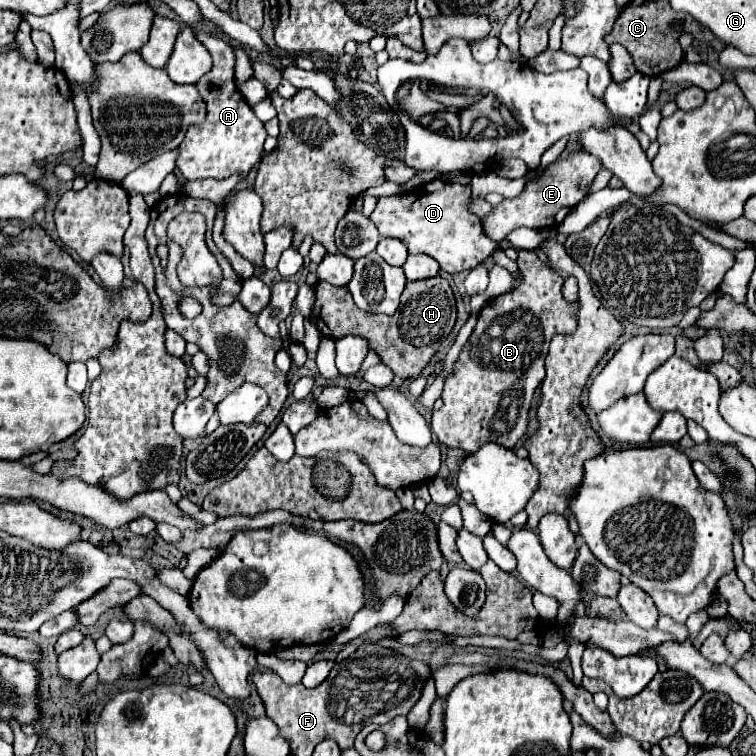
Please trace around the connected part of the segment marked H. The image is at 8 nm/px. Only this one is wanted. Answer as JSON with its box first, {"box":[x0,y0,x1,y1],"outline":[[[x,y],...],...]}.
{"box":[311,277,455,379],"outline":[[[431,277],[423,281],[407,281],[401,295],[401,305],[395,315],[373,315],[357,309],[347,287],[335,287],[327,281],[315,283],[315,305],[311,311],[311,321],[321,335],[329,339],[339,339],[345,335],[365,337],[369,349],[381,357],[381,363],[391,367],[395,377],[415,379],[429,365],[431,357],[441,347],[443,339],[451,333],[455,325],[455,297],[449,281],[443,277]]]}

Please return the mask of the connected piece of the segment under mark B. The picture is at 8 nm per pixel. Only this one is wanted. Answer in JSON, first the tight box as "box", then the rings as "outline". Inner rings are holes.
{"box":[433,249,581,453],"outline":[[[519,249],[517,255],[523,283],[515,291],[491,299],[481,309],[469,343],[465,343],[455,363],[455,371],[445,381],[445,389],[441,395],[443,407],[439,411],[433,411],[433,433],[437,435],[439,443],[447,447],[459,447],[465,453],[475,453],[487,441],[497,441],[513,449],[515,443],[525,437],[533,393],[545,377],[545,355],[549,349],[549,341],[557,333],[569,335],[573,333],[573,329],[577,329],[577,309],[581,309],[581,305],[579,301],[569,303],[563,297],[563,277],[557,275],[547,263],[543,263],[535,251]]]}

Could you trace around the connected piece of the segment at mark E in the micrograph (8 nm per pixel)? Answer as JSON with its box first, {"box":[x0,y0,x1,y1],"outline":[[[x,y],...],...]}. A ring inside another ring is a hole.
{"box":[483,151,601,241],"outline":[[[573,151],[567,159],[557,159],[551,163],[535,181],[529,181],[525,191],[515,197],[515,199],[505,199],[493,211],[483,217],[483,229],[489,239],[493,241],[503,241],[513,229],[519,227],[533,227],[533,229],[543,229],[543,227],[553,227],[559,225],[569,211],[585,197],[587,187],[591,185],[593,177],[599,173],[601,163],[593,155],[587,155],[583,151]]]}

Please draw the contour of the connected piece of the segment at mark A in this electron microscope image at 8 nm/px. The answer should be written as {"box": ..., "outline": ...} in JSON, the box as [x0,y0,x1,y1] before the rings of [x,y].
{"box":[177,31,267,179],"outline":[[[199,31],[197,39],[209,49],[213,55],[213,69],[199,79],[197,87],[201,97],[207,103],[207,119],[203,125],[189,127],[189,133],[181,147],[177,147],[177,169],[185,179],[227,179],[231,175],[239,175],[245,179],[253,167],[263,159],[263,143],[267,139],[267,131],[263,121],[259,121],[249,107],[249,103],[241,97],[235,85],[235,53],[233,47],[223,39],[209,33]]]}

